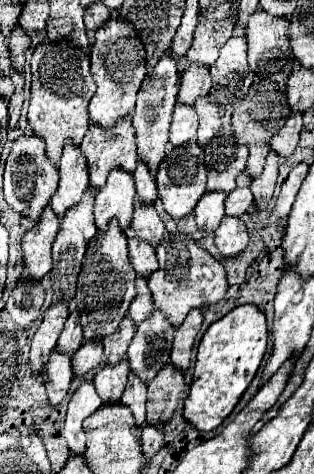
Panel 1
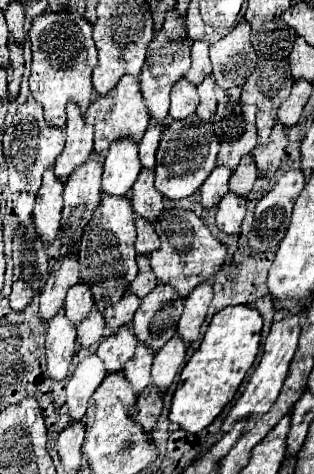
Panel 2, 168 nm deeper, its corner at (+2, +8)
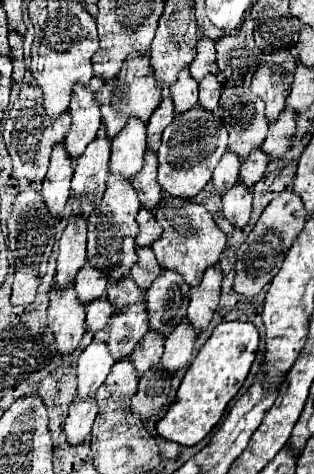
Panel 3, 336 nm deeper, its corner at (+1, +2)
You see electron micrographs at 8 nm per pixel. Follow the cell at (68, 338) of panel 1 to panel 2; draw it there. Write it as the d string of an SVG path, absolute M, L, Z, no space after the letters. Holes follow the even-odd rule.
M78 282L72 290L68 290L68 296L66 296L66 302L64 302L64 310L66 310L66 318L74 326L78 326L94 310L92 294L82 282Z

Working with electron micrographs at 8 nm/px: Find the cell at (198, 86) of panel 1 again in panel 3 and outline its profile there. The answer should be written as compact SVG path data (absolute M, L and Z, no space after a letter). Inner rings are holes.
M201 36L197 42L197 56L189 66L195 80L201 80L205 74L215 70L215 40Z

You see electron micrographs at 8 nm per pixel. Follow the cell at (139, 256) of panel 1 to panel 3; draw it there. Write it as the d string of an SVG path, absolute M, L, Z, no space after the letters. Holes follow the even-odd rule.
M147 208L139 210L137 224L139 224L139 232L135 238L137 246L151 246L161 236L161 226L157 224L157 220L153 218L153 214Z

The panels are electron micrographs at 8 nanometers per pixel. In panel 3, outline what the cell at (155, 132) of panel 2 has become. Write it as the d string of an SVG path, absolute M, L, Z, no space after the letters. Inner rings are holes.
M165 92L161 104L155 108L147 122L147 146L149 150L157 152L157 146L161 146L161 134L163 130L173 122L173 102L171 96Z

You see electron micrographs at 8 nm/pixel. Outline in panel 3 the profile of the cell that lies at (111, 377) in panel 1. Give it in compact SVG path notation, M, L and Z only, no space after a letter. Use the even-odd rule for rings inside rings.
M145 300L135 304L125 304L115 310L109 324L107 346L115 360L127 358L133 352L133 346L149 330L149 318L145 314Z

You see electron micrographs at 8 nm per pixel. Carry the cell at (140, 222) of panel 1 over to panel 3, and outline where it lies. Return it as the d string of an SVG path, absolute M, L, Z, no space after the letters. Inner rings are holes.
M153 150L145 152L143 168L137 172L137 176L133 176L131 182L139 194L141 204L147 210L155 210L157 202L161 200L161 186L157 184L157 154Z

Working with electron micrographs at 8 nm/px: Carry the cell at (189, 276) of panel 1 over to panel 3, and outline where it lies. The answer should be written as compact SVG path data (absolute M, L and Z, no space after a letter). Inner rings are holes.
M177 200L177 202L163 202L155 210L157 222L163 226L163 234L159 240L151 244L159 264L169 270L177 270L189 286L197 286L201 282L201 276L209 266L215 266L221 258L221 252L225 248L225 234L215 224L213 216L195 202L189 200ZM171 204L175 204L171 208Z

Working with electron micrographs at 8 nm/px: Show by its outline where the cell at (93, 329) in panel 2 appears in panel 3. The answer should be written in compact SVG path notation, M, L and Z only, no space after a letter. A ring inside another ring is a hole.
M97 298L87 304L87 330L97 332L103 330L113 316L113 306L107 302L107 298Z

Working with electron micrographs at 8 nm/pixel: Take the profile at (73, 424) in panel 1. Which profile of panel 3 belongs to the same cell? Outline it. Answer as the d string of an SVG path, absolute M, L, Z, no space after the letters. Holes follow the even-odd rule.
M101 340L91 342L81 352L79 362L77 362L77 376L79 376L77 396L91 398L97 392L97 388L105 382L113 364L115 364L115 360L105 342L101 342Z

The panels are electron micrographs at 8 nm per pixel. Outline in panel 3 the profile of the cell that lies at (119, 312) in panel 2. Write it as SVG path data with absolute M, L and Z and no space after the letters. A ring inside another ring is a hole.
M121 278L119 282L113 282L107 286L107 300L113 306L123 306L129 302L137 302L143 298L143 292L139 290L139 286L133 282L133 278Z

